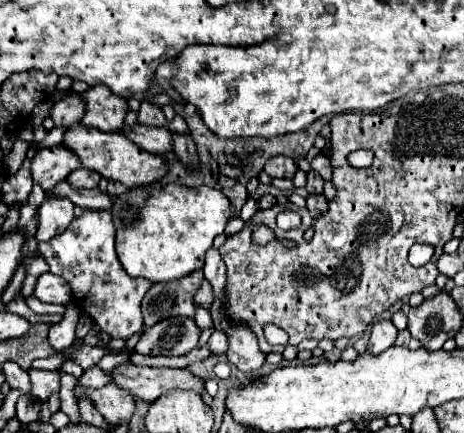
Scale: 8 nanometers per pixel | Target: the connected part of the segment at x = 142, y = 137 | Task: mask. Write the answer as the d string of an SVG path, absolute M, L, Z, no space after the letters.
M135 125L133 129L121 129L133 143L137 143L141 149L151 151L155 155L167 155L173 151L171 147L171 131L167 127L145 127L145 125Z

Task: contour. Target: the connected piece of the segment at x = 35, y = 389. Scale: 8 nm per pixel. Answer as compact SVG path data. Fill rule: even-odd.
M29 371L31 395L39 401L47 401L51 395L59 393L59 373L57 371Z

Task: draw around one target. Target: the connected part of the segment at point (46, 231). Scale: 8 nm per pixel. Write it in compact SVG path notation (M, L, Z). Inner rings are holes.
M49 195L43 205L39 207L39 227L35 239L49 241L55 235L63 233L63 229L73 221L73 209L75 205L69 199L59 199L55 195Z

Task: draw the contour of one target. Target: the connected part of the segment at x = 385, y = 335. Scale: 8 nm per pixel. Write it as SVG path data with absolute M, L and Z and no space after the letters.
M377 321L371 329L371 339L369 339L369 353L373 355L379 355L383 353L385 349L389 349L393 343L395 343L395 337L397 337L397 329L391 321Z

